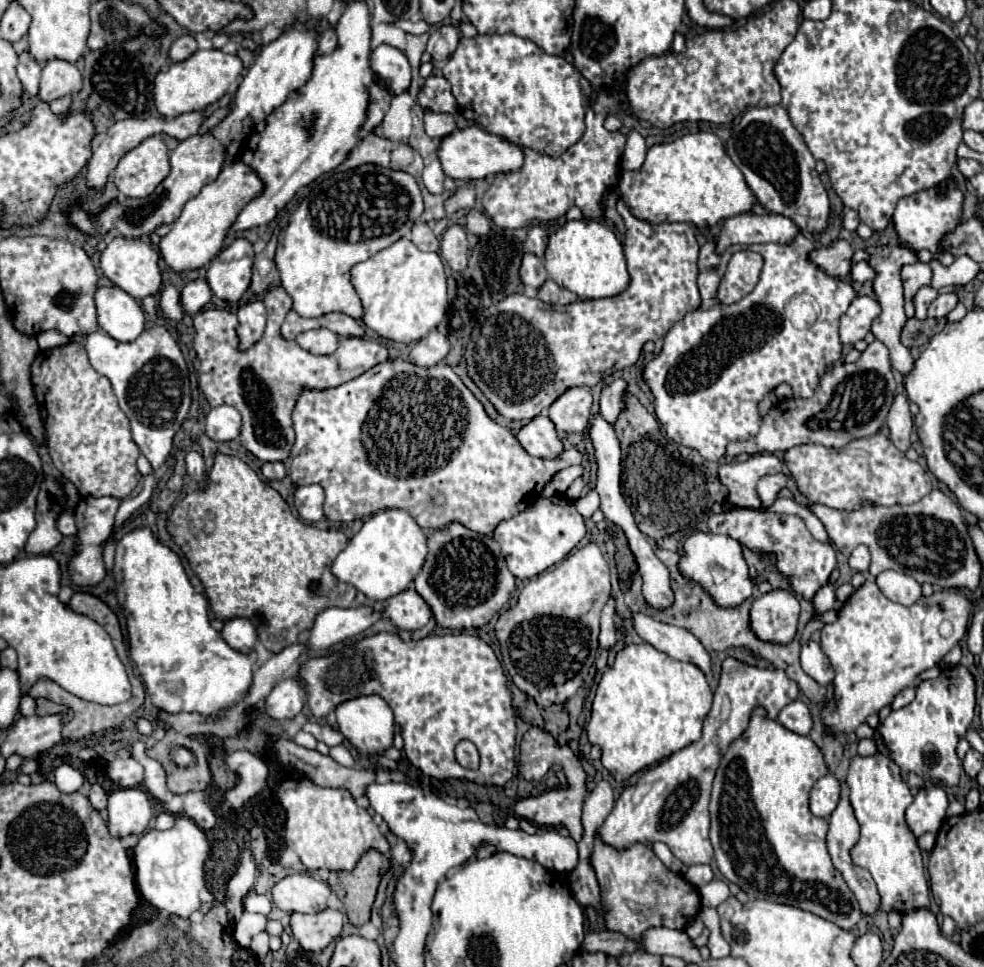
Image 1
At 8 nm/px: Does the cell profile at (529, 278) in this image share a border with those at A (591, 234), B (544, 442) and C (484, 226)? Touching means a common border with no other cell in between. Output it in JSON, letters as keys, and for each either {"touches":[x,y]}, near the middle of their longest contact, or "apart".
{"A":{"touches":[545,268]},"B":"apart","C":"apart"}

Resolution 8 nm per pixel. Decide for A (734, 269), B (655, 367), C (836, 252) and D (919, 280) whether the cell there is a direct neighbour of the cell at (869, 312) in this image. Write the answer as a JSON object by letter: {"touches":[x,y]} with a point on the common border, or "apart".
{"A":"apart","B":{"touches":[839,321]},"C":"apart","D":"apart"}

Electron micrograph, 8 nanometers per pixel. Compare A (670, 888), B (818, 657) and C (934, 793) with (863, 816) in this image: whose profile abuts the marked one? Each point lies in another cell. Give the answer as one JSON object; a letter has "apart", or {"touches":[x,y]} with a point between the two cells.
{"A":"apart","B":"apart","C":{"touches":[906,822]}}

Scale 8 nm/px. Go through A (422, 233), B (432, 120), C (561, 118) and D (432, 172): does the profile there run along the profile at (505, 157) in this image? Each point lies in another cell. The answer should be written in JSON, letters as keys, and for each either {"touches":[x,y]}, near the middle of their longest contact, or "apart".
{"A":"apart","B":{"touches":[447,135]},"C":{"touches":[498,135]},"D":{"touches":[441,165]}}

